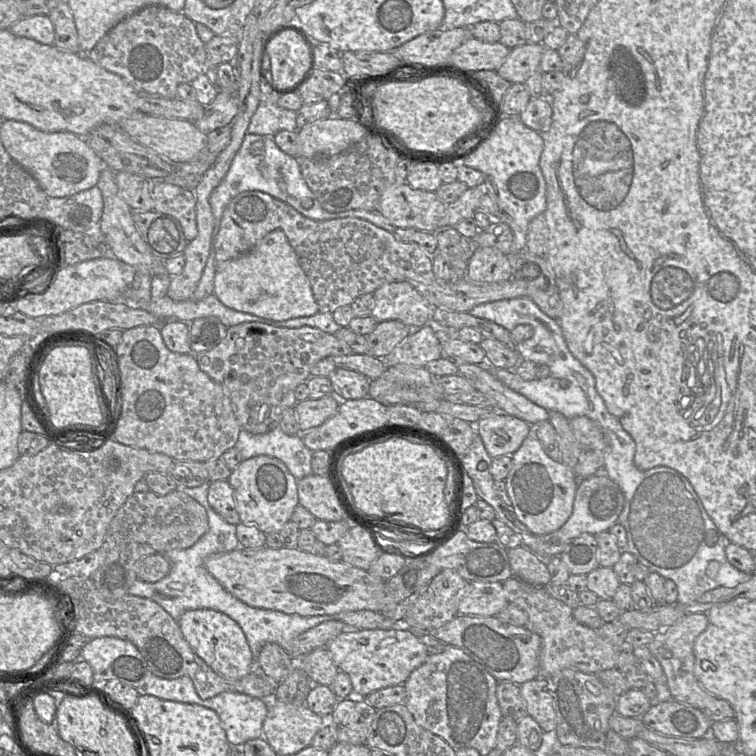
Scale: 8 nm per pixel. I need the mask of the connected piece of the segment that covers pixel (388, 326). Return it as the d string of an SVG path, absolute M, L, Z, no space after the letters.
M399 320L378 322L374 330L366 335L369 353L380 359L388 359L394 348L404 341L413 328Z

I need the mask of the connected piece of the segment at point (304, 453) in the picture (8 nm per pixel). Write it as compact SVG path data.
M279 426L264 434L252 434L241 429L234 446L247 460L264 455L282 461L296 480L312 473L313 451L304 444L301 434L288 435Z

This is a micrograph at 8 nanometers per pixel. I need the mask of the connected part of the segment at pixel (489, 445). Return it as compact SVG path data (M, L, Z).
M501 411L481 418L475 424L475 430L492 459L513 455L527 436L533 433L530 424Z

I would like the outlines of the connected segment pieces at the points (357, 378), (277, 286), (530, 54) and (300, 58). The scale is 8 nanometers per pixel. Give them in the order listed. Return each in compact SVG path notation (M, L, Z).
M336 368L329 376L333 394L343 400L356 400L369 395L371 380L360 372L346 368Z
M281 229L269 232L250 251L219 264L213 293L229 308L276 321L312 316L319 311L309 280Z
M528 42L512 48L508 57L498 69L498 74L511 84L525 84L530 76L540 71L540 61L544 49L542 43Z
M292 30L276 36L267 46L274 84L285 88L296 83L309 65L307 46Z

